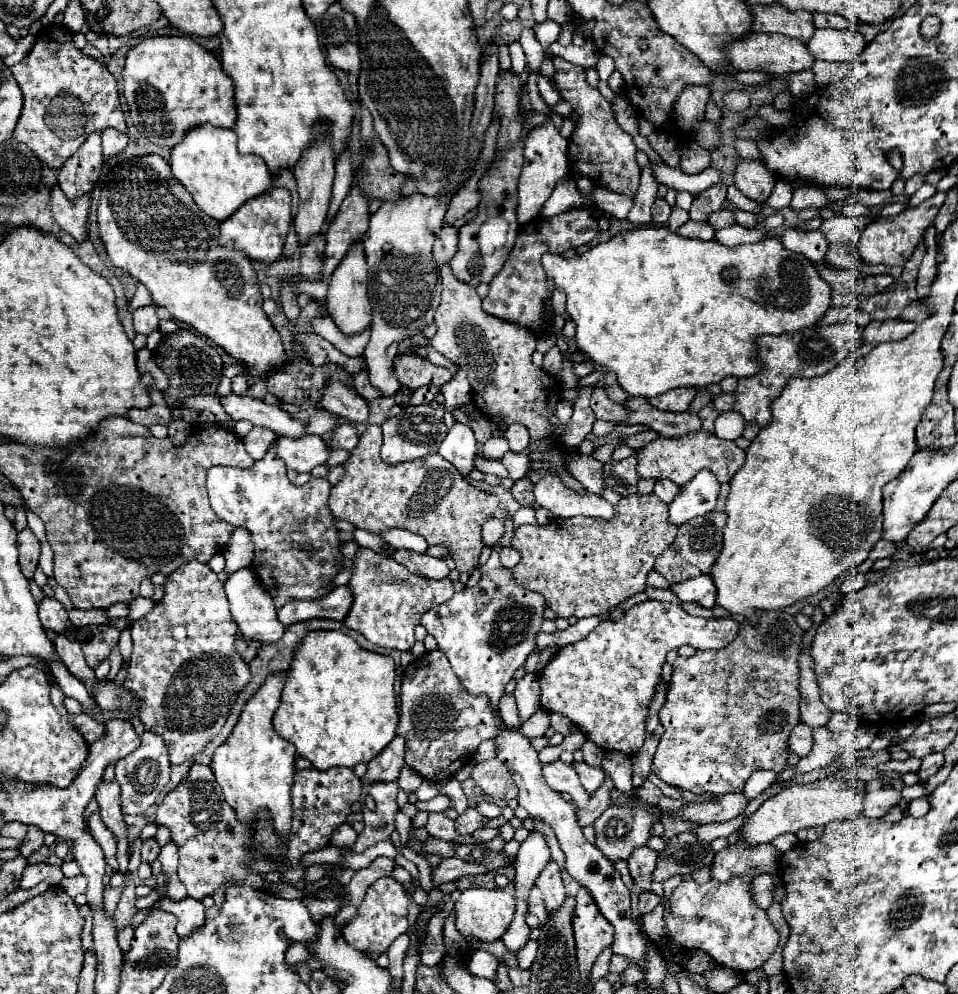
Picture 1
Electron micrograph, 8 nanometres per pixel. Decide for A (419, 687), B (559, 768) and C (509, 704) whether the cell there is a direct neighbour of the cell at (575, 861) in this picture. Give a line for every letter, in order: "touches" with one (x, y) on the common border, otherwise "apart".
A: touches (498, 731)
B: touches (548, 783)
C: touches (508, 726)

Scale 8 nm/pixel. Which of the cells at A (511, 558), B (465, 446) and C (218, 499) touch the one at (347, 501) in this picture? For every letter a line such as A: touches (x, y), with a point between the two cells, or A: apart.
A: apart
B: touches (452, 466)
C: touches (328, 504)

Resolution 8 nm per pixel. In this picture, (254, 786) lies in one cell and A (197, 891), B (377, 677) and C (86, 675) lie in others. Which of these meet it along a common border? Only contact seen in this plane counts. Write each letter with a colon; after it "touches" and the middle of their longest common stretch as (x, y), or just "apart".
A: touches (226, 800)
B: touches (274, 713)
C: apart

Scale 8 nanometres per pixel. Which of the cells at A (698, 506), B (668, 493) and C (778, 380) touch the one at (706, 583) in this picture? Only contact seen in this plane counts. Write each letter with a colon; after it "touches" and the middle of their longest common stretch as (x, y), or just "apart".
A: apart
B: apart
C: apart

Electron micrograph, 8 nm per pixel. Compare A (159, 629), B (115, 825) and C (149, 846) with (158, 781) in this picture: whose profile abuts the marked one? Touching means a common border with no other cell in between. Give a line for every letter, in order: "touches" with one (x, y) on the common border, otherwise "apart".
A: touches (164, 744)
B: touches (120, 797)
C: apart

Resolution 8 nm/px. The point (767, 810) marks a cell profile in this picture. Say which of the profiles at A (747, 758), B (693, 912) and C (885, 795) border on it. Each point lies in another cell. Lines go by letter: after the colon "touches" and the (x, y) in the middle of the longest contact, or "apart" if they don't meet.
A: apart
B: apart
C: touches (863, 799)

